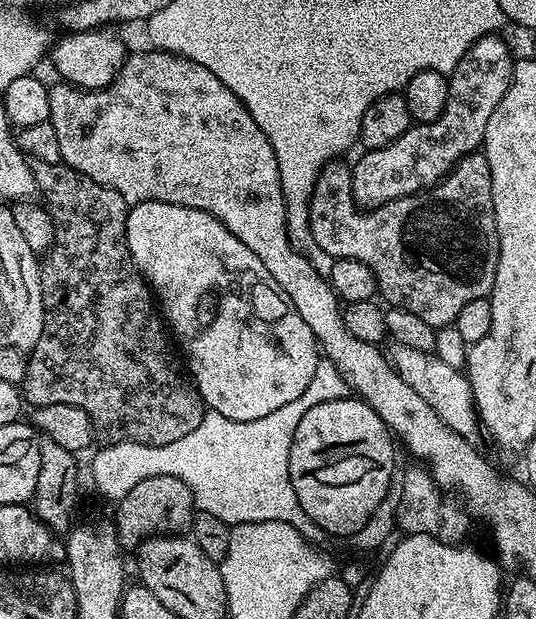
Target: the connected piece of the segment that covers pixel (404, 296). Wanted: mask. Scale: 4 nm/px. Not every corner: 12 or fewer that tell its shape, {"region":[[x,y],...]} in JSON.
{"region":[[464,155],[381,209],[331,163],[310,230],[436,331],[490,296],[492,167]]}

